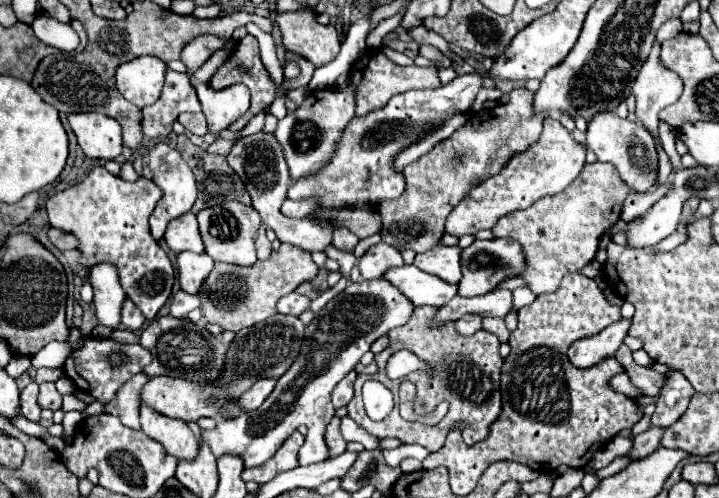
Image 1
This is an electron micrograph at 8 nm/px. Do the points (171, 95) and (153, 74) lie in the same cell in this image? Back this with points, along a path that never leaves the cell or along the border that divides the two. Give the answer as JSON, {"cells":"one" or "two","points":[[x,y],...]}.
{"cells":"two","points":[[143,109],[146,106],[151,106],[152,104],[154,104],[154,102],[157,102],[160,99],[165,84],[165,73],[167,69]]}

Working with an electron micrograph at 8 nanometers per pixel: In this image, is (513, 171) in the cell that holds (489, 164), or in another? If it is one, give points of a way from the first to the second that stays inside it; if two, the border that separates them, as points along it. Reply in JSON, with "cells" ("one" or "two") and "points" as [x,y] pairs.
{"cells":"two","points":[[466,196],[480,182],[485,182],[492,176],[497,176],[501,169],[516,154],[526,152],[538,140]]}

